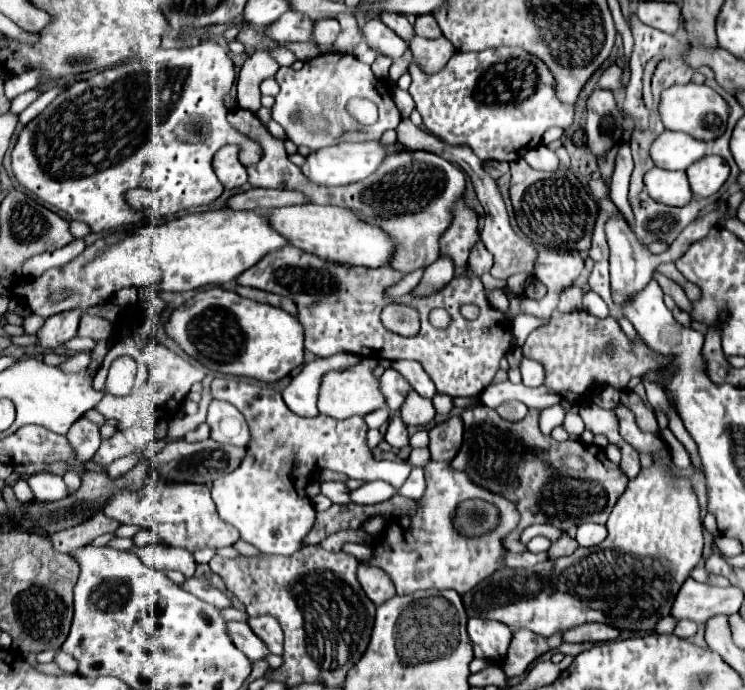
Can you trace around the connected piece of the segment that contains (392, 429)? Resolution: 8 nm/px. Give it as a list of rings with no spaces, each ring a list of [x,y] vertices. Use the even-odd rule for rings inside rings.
[[[398,414],[392,416],[390,424],[388,424],[388,432],[386,432],[386,442],[392,448],[402,448],[408,444],[408,432],[406,432],[406,424],[402,422],[402,418]]]

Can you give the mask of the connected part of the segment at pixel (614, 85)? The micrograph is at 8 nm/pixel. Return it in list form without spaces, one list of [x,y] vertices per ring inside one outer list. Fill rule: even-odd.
[[[614,64],[614,66],[606,68],[604,74],[600,76],[598,88],[606,88],[606,90],[612,90],[612,92],[618,92],[618,90],[622,90],[620,78],[622,78],[622,72],[620,72],[620,68]]]

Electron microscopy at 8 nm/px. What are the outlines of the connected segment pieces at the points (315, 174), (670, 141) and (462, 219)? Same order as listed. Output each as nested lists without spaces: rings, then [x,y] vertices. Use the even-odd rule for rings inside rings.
[[[372,140],[372,142],[342,142],[342,144],[336,144],[336,146],[328,146],[328,148],[320,148],[316,152],[312,152],[304,166],[302,166],[302,172],[318,182],[318,184],[324,184],[324,186],[346,186],[346,184],[352,184],[352,182],[362,182],[364,178],[372,176],[380,164],[384,162],[384,158],[392,156],[392,154],[400,154],[400,152],[406,152],[410,148],[406,148],[404,144],[400,142],[392,142],[392,144],[382,144],[380,140]]]
[[[666,130],[652,144],[650,154],[654,164],[664,170],[688,170],[694,162],[702,160],[708,154],[708,144],[698,142],[682,132]]]
[[[458,204],[458,218],[450,224],[450,230],[442,234],[442,254],[452,256],[456,264],[456,274],[462,270],[462,262],[468,262],[468,252],[478,242],[478,216],[464,204]]]

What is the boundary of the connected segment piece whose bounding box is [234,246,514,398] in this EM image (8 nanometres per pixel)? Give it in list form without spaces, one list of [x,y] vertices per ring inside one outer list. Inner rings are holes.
[[[288,246],[286,250],[278,250],[262,258],[258,266],[246,270],[246,274],[238,276],[234,284],[260,288],[266,292],[274,292],[278,296],[286,296],[296,302],[298,318],[306,332],[306,350],[320,358],[328,358],[338,352],[350,352],[362,358],[378,358],[378,360],[418,360],[422,362],[426,374],[436,384],[440,394],[470,398],[478,396],[500,370],[500,360],[508,356],[514,348],[512,324],[508,324],[508,316],[500,310],[486,306],[484,286],[478,276],[468,274],[468,266],[456,278],[452,278],[440,292],[428,296],[390,296],[386,288],[394,286],[402,280],[402,274],[390,266],[386,268],[360,268],[346,266],[324,260],[316,254],[304,252],[300,248]],[[398,302],[408,304],[420,312],[422,328],[414,338],[402,338],[394,332],[388,332],[380,322],[380,312],[386,304]],[[462,304],[476,304],[480,314],[476,320],[466,320],[460,314]],[[434,308],[444,308],[450,314],[450,326],[436,328],[430,324],[428,314]]]

